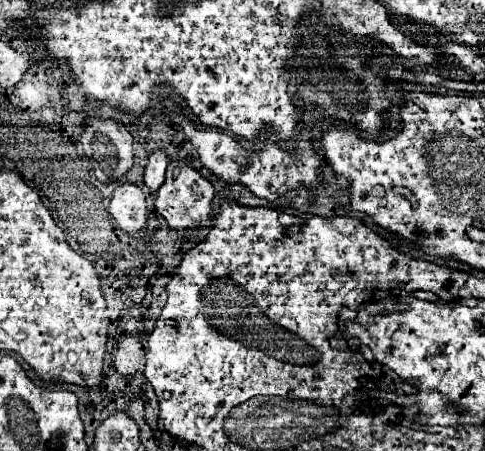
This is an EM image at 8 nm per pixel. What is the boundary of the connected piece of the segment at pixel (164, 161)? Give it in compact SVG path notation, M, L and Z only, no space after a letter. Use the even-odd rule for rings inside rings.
M155 150L149 156L149 164L145 168L145 186L151 192L157 192L161 188L161 184L165 182L165 170L169 166L169 158L165 156L163 150Z

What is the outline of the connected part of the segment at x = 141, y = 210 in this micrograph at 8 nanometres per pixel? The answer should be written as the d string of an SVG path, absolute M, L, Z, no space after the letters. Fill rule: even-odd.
M119 184L111 198L109 212L121 230L125 230L129 236L135 236L147 224L145 194L133 184Z

